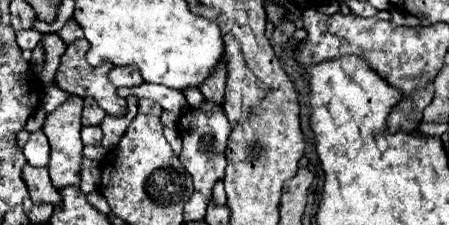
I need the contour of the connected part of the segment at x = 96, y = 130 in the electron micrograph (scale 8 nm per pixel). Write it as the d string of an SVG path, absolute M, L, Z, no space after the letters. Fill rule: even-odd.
M82 127L82 141L84 145L100 145L102 129L100 127Z

